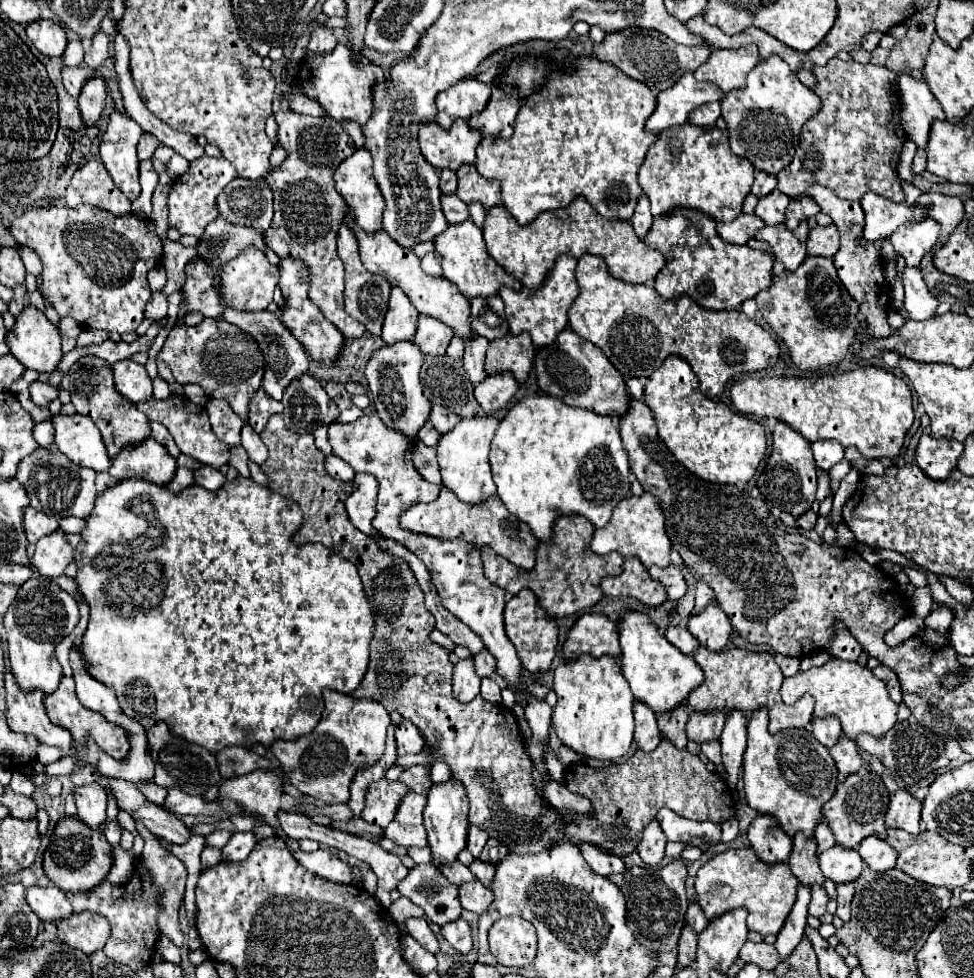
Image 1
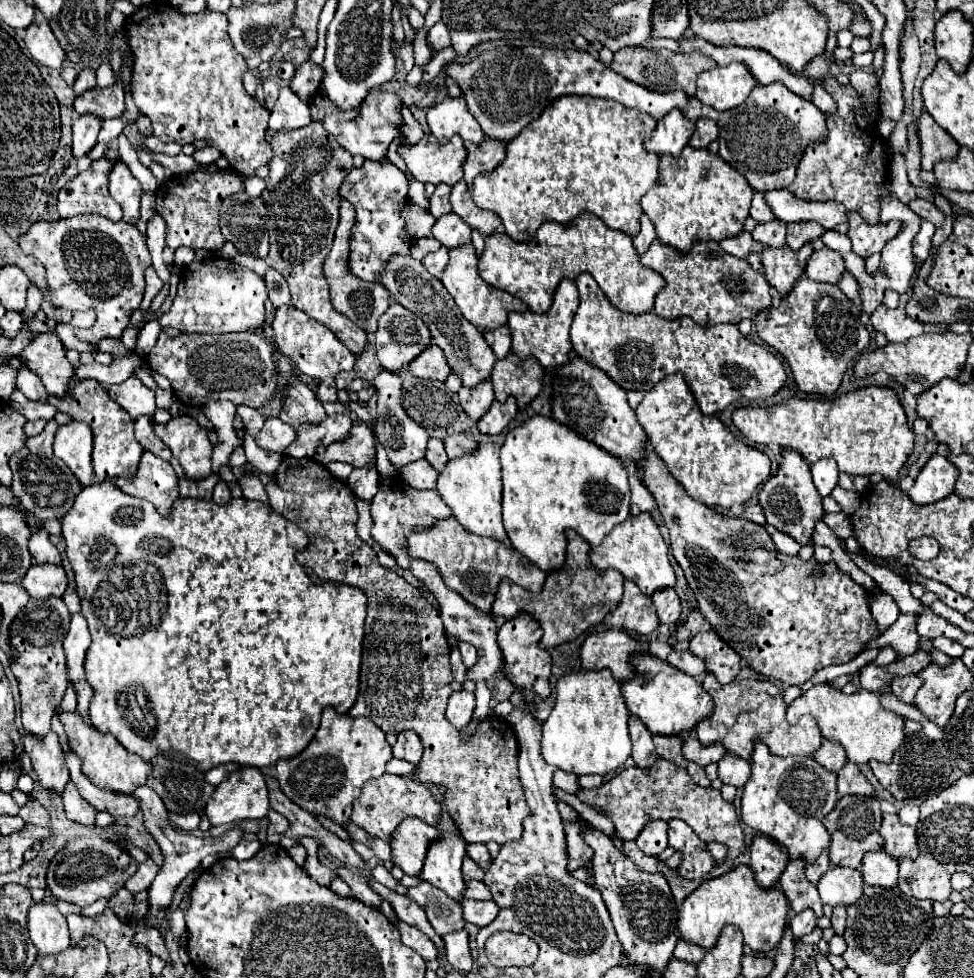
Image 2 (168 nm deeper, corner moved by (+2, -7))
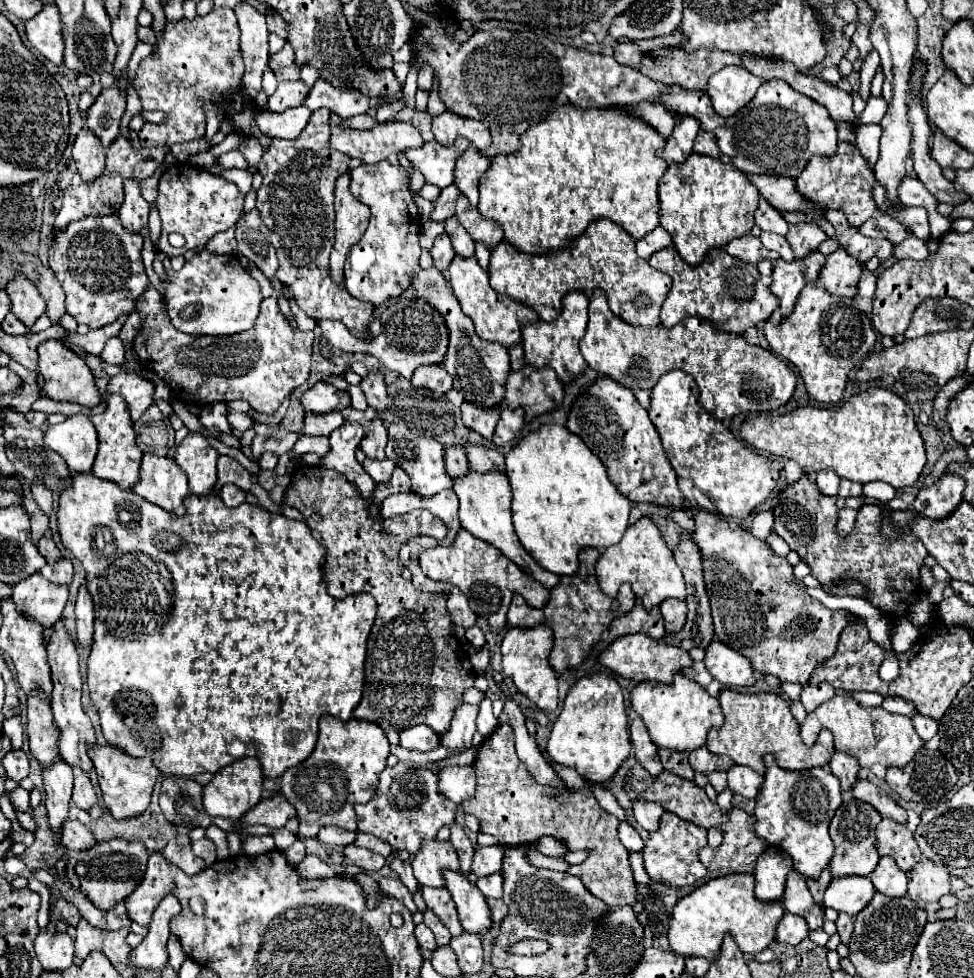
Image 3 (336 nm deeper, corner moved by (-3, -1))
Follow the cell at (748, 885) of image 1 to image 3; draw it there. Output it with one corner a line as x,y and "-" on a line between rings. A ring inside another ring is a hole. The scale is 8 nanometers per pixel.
728,874
698,886
692,894
680,898
672,910
668,940
670,948
680,956
704,956
716,960
726,932
730,932
742,952
758,954
776,940
778,920
784,916
780,900
762,902
754,896
752,874

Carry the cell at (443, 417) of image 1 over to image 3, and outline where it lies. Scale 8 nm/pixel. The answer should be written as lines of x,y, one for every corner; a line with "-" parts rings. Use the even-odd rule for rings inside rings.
470,444
470,446
464,446
464,450
466,450
466,458
468,458
470,468
476,472
490,472
496,466
500,470
504,468
504,454
500,454
496,448

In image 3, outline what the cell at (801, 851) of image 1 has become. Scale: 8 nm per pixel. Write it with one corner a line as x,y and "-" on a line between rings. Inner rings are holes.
792,870
788,874
782,904
784,904
786,912
806,918
810,930
816,930
816,928
822,926
824,910
820,906
816,906
810,890
806,886
806,878
800,878
800,874
796,874
796,870

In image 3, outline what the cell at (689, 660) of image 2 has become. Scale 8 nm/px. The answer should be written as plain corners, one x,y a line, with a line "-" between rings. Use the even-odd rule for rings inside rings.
694,662
692,666
688,666
688,670
684,670
684,676
688,676
690,680
698,682
698,684
704,686
704,688
712,682
712,676
710,676
710,672
706,670
704,662

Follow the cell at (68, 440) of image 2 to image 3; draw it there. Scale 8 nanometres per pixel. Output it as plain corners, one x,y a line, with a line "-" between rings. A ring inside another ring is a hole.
74,414
62,424
50,426
44,434
44,444
58,452
74,474
86,474
92,470
98,452
98,436
88,416

